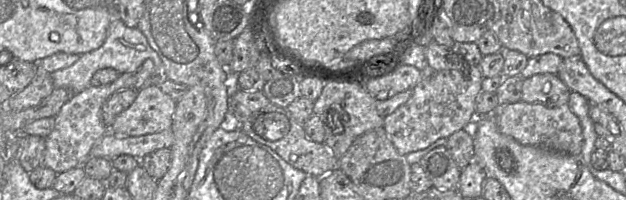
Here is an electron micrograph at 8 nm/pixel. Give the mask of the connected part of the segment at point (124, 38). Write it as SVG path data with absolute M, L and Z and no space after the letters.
M114 18L109 25L104 43L93 51L82 55L58 52L43 58L40 68L50 73L55 88L65 88L77 94L91 86L91 79L96 71L103 68L114 68L120 74L135 72L147 60L152 59L155 75L149 83L160 83L163 79L163 64L159 55L151 48L146 36L137 27L128 27L119 18Z

